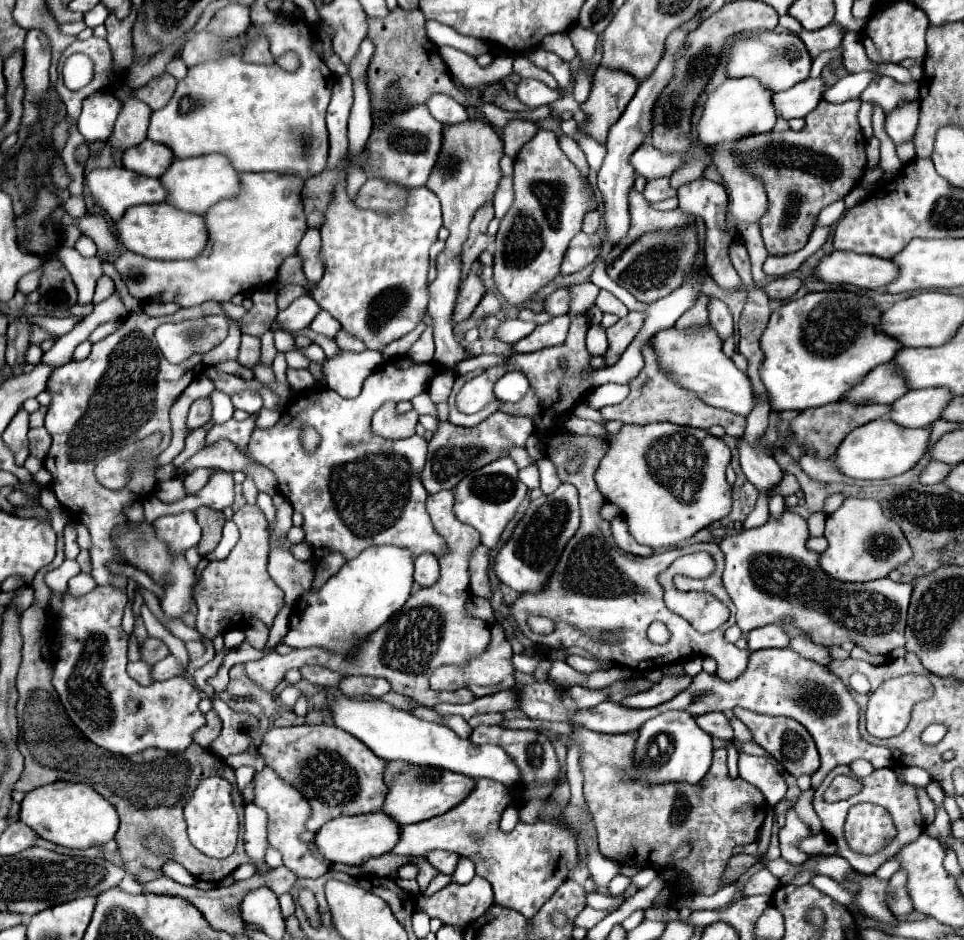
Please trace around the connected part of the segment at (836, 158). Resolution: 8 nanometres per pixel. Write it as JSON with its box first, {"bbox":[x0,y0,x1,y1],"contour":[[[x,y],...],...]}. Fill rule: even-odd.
{"bbox":[731,100,865,254],"contour":[[[821,100],[819,106],[805,116],[805,128],[799,132],[793,130],[767,132],[731,144],[731,148],[741,148],[741,152],[745,152],[745,164],[749,164],[749,168],[757,172],[761,180],[765,180],[769,208],[765,216],[759,220],[759,226],[769,254],[791,254],[801,250],[809,240],[809,234],[815,224],[815,216],[825,206],[845,198],[861,182],[865,172],[865,142],[857,122],[859,106],[861,106],[859,100],[847,100],[841,104],[831,104]]]}

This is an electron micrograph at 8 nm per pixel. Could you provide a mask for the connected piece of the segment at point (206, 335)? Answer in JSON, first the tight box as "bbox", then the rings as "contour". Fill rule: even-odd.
{"bbox":[155,316,229,364],"contour":[[[203,316],[177,324],[161,324],[155,330],[155,340],[163,356],[171,364],[179,364],[193,354],[205,354],[221,344],[227,336],[227,330],[229,322],[225,316]]]}

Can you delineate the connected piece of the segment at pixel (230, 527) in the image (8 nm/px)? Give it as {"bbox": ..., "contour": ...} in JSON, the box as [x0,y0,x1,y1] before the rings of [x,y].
{"bbox":[205,520,239,560],"contour":[[[227,520],[227,522],[225,522],[225,528],[223,528],[223,538],[221,538],[221,542],[219,542],[217,548],[215,548],[213,552],[209,552],[205,558],[207,558],[207,560],[223,560],[223,558],[227,558],[227,554],[233,550],[233,546],[237,544],[237,540],[239,540],[239,530],[237,530],[237,526],[235,526],[231,520]]]}

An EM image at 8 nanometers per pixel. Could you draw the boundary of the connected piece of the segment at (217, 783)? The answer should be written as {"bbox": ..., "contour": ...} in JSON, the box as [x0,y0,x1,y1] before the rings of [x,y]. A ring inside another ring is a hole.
{"bbox":[183,778,237,858],"contour":[[[207,778],[201,780],[199,786],[195,788],[193,796],[183,808],[185,822],[187,822],[187,832],[191,838],[191,844],[201,850],[203,854],[211,858],[225,858],[235,850],[237,844],[237,812],[233,808],[233,798],[231,798],[231,784],[225,778]]]}

